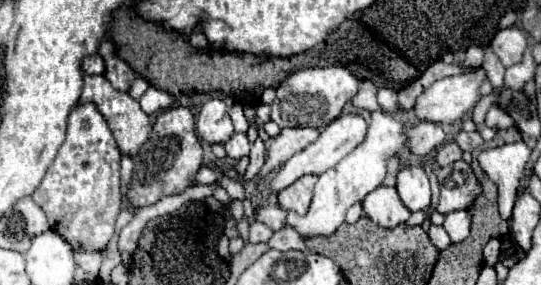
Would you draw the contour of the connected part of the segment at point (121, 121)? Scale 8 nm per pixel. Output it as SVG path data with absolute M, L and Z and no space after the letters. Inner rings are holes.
M84 74L84 86L82 86L82 94L80 94L80 104L88 104L88 102L96 104L98 112L102 112L102 116L108 122L108 128L114 134L114 140L116 140L122 154L134 156L140 150L140 146L148 140L148 134L152 130L148 114L140 108L140 104L128 92L118 92L104 76L88 76L88 74Z

